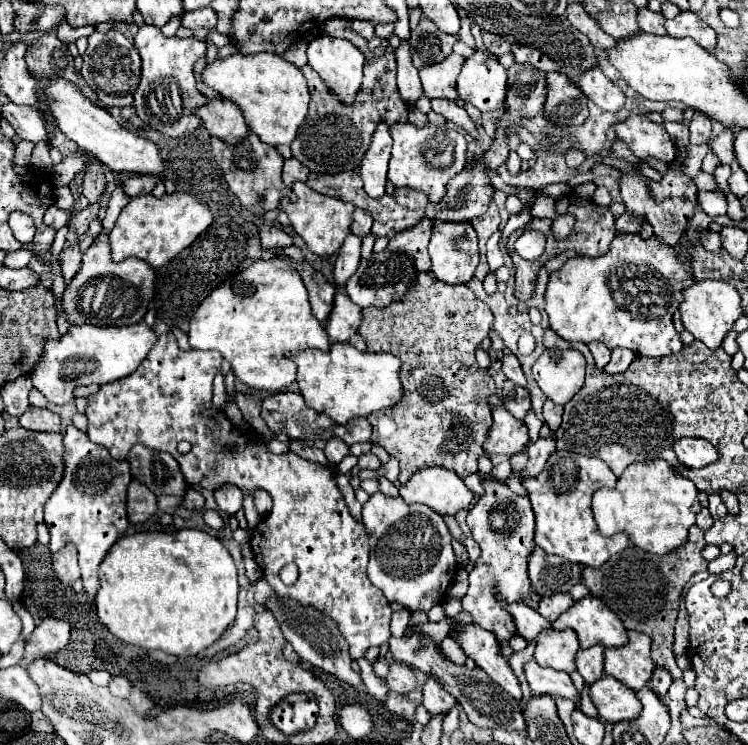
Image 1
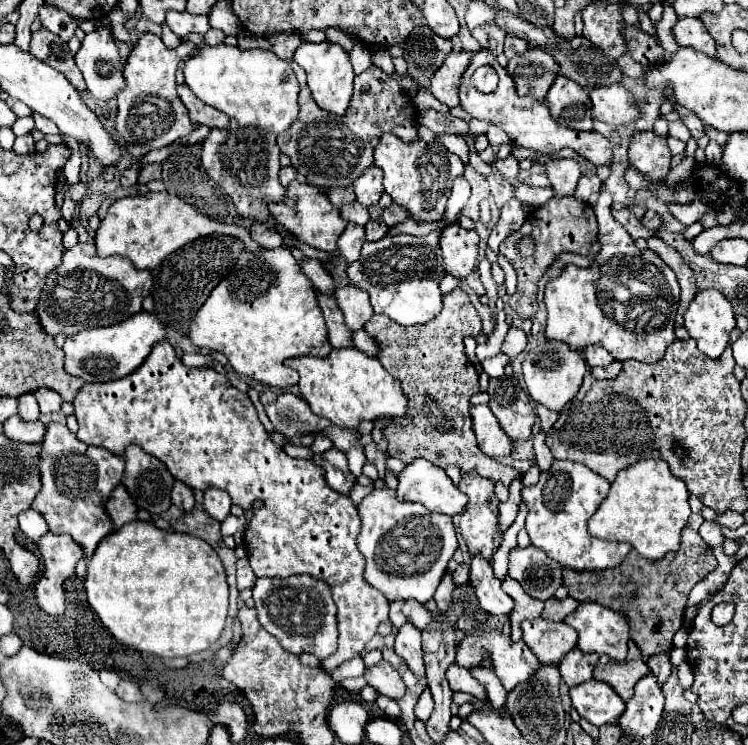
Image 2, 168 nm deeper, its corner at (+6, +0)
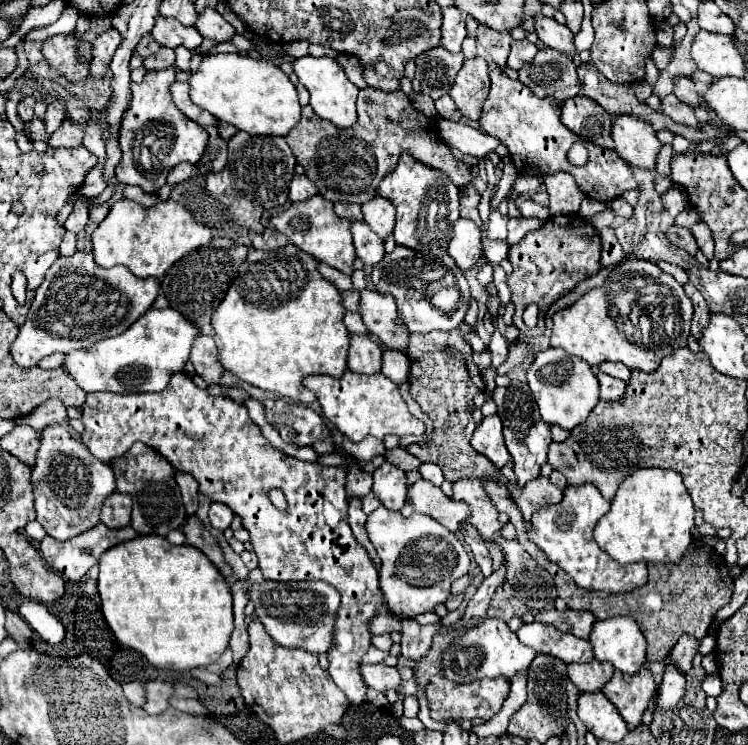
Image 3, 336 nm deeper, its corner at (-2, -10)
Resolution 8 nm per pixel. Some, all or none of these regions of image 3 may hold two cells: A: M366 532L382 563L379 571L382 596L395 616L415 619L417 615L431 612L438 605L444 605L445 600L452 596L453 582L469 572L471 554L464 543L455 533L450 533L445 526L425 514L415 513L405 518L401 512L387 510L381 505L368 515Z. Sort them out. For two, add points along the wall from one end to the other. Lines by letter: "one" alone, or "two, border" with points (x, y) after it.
A: one

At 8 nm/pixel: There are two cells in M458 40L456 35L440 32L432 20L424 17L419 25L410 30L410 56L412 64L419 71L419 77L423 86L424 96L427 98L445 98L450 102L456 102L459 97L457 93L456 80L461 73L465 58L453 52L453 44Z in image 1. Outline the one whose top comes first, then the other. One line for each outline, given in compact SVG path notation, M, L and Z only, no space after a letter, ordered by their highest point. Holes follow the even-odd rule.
M424 17L419 25L410 30L410 56L415 68L420 69L445 60L453 52L456 35L440 32L432 20Z
M452 52L445 60L438 64L432 64L418 69L423 86L424 96L427 98L445 98L450 102L456 102L456 80L461 73L465 58Z

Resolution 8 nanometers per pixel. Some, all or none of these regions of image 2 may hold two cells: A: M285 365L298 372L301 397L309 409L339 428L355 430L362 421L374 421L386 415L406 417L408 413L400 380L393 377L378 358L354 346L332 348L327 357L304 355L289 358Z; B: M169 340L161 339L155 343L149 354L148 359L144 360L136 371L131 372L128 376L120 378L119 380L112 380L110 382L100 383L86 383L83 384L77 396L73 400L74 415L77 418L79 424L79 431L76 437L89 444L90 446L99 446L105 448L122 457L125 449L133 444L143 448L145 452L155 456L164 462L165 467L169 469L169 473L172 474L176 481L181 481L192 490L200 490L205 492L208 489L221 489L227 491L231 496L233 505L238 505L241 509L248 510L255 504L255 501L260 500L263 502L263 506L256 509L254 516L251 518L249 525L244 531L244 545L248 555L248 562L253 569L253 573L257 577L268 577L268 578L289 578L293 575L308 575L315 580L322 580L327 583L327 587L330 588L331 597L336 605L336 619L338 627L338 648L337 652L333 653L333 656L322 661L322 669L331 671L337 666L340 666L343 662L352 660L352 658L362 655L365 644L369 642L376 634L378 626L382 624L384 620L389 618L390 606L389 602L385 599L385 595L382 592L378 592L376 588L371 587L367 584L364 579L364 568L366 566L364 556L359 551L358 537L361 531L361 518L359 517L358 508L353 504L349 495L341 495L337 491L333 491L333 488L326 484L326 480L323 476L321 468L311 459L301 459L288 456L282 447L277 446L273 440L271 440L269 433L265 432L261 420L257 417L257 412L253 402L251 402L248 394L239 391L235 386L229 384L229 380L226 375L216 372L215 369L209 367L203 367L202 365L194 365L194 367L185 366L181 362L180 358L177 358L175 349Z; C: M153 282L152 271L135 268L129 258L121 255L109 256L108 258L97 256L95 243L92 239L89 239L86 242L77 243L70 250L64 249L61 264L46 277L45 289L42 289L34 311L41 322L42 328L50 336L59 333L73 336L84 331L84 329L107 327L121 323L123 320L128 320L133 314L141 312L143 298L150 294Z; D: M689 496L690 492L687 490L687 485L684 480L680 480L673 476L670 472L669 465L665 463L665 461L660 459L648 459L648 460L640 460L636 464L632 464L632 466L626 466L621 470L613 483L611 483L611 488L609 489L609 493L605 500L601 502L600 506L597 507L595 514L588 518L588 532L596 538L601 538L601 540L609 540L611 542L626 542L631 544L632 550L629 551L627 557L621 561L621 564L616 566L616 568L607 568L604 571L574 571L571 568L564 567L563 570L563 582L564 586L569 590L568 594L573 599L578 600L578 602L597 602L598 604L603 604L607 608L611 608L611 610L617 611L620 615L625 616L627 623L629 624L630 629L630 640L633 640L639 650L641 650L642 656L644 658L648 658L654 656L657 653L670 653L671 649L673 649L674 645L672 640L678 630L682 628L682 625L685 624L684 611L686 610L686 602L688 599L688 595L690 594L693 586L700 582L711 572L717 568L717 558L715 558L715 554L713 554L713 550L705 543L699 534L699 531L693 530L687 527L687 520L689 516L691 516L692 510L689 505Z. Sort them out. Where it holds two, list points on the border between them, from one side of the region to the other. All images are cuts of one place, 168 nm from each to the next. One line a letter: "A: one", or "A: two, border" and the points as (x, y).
A: one
B: one
C: one
D: two, border (686, 527), (679, 534), (677, 550), (668, 551), (658, 559), (647, 559), (632, 549)

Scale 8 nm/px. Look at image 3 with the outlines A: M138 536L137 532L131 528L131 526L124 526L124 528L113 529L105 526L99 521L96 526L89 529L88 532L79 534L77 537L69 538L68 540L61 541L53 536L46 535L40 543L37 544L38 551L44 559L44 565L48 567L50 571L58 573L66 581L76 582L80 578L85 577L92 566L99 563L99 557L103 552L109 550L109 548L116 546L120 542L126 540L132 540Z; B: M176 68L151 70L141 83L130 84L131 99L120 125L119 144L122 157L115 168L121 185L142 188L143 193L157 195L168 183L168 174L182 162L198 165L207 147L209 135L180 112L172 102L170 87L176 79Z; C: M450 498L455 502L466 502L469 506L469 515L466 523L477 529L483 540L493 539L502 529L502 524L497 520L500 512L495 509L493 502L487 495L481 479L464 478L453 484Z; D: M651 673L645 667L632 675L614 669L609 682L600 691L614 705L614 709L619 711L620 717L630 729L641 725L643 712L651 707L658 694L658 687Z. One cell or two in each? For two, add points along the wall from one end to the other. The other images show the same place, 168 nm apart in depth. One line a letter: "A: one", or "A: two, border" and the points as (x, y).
A: one
B: one
C: one
D: one

